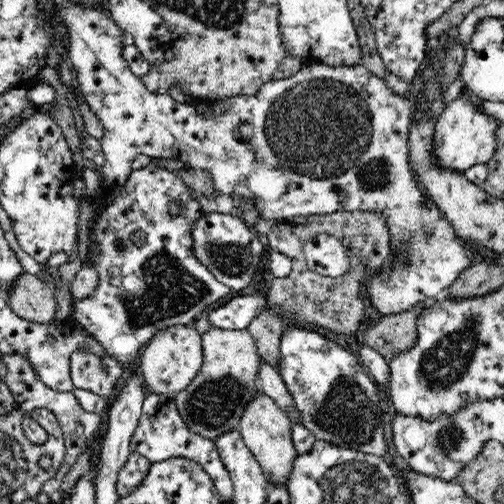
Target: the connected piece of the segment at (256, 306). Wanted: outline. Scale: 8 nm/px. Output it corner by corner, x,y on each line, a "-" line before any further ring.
264,292
238,295
230,302
210,312
209,320
212,327
222,330
242,330
254,321
267,306
267,295

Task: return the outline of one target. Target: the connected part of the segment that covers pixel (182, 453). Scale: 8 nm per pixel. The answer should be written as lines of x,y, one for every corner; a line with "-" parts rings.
152,392
146,394
143,402
142,418
140,418
140,422
138,422
138,426
136,426
132,435
129,449
134,453
145,456
153,463
172,458
187,458
197,462
214,481
222,501
228,503
233,499
234,485
226,467
224,467
224,463
220,461
215,441
200,434
192,433
180,417
176,404
172,400
173,395

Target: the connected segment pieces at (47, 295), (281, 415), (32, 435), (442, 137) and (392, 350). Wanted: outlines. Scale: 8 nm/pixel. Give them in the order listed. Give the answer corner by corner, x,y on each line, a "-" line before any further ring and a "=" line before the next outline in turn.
26,272
18,276
6,299
17,316
32,323
51,323
58,308
52,286
=
261,390
252,401
246,408
238,429
243,436
245,445
260,463
265,479
269,483
275,482
275,484
285,485
288,482
290,472
292,472
294,458
298,456
292,440
292,427
294,424
288,419
286,412
280,409
274,403
274,400
266,396
=
4,354
1,358
3,358
7,366
7,374
3,380
6,385
8,385
12,395
14,395
18,409
25,414
22,418
22,431
24,431
26,439
37,445
43,444
48,439
47,431
29,416
32,410
50,410
50,412
56,416
61,426
63,438
65,440
64,460
60,468
56,471
56,474
51,479
48,479
41,488
42,491
46,492
46,494
54,499
57,496
60,486
62,486
64,476
70,472
70,467
76,462
76,458
78,458
78,455
82,452
82,448
86,448
86,446
89,446
91,441
94,440
96,436
95,433
98,428
100,428
100,424
102,424
102,416
101,414
84,410
78,403
78,399
76,399
74,393
58,392
46,386
44,382
38,379
38,375
36,375
32,363
24,358
24,356
20,354
=
463,96
453,102
439,114
435,120
433,158
446,170
466,172
474,164
487,164
496,150
495,130
500,124
495,118
484,114
477,104
=
418,304
406,312
382,317
364,332
365,344
387,360
412,349
418,339
416,322
428,305

